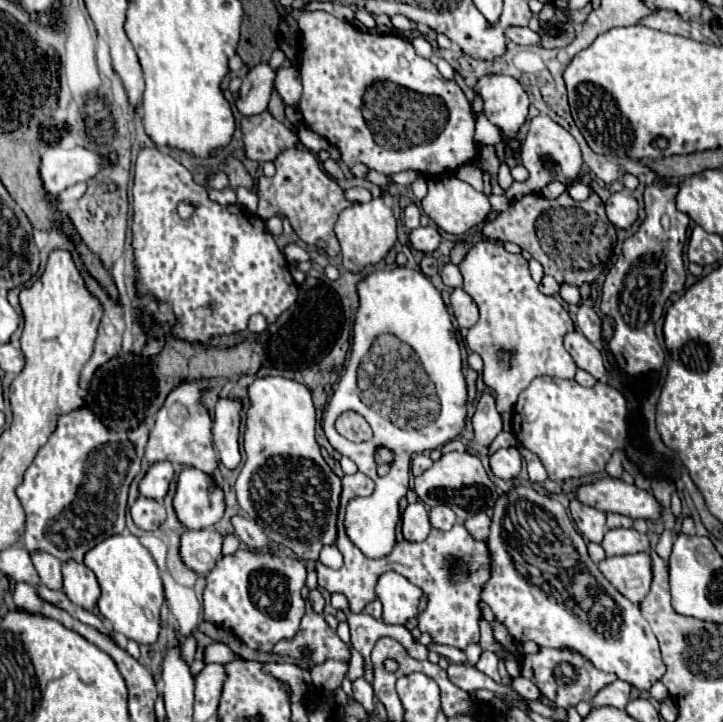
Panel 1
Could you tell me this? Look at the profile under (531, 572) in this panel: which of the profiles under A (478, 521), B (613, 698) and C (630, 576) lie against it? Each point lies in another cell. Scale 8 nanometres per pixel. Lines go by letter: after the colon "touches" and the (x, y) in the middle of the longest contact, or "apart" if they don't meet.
A: touches (489, 528)
B: touches (625, 680)
C: touches (614, 586)

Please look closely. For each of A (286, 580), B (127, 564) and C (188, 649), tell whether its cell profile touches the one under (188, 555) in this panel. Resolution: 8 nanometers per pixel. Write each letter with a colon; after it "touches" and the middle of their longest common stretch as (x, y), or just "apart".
A: touches (214, 565)
B: apart
C: apart

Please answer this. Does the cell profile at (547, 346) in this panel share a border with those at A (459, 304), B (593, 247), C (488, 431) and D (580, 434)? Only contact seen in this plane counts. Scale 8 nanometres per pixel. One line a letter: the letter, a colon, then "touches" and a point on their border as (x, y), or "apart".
A: touches (476, 306)
B: touches (494, 240)
C: touches (494, 401)
D: touches (535, 378)

